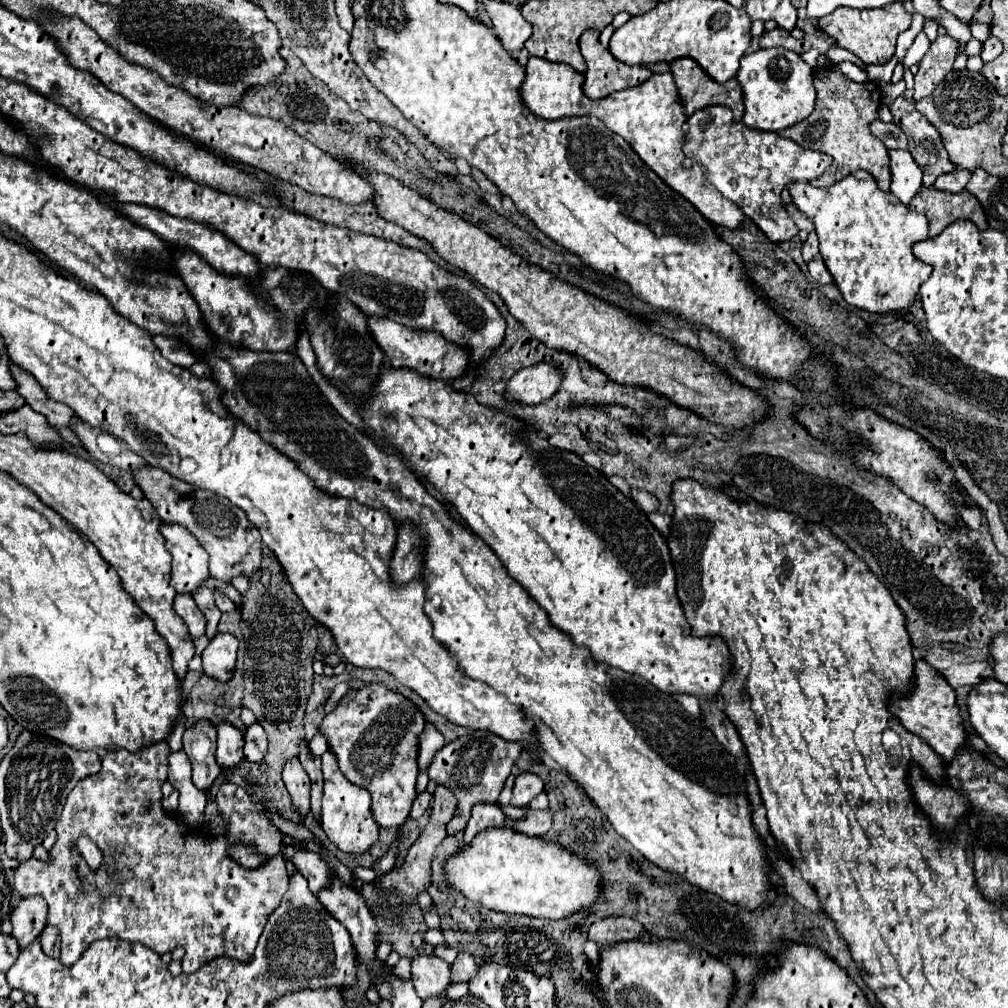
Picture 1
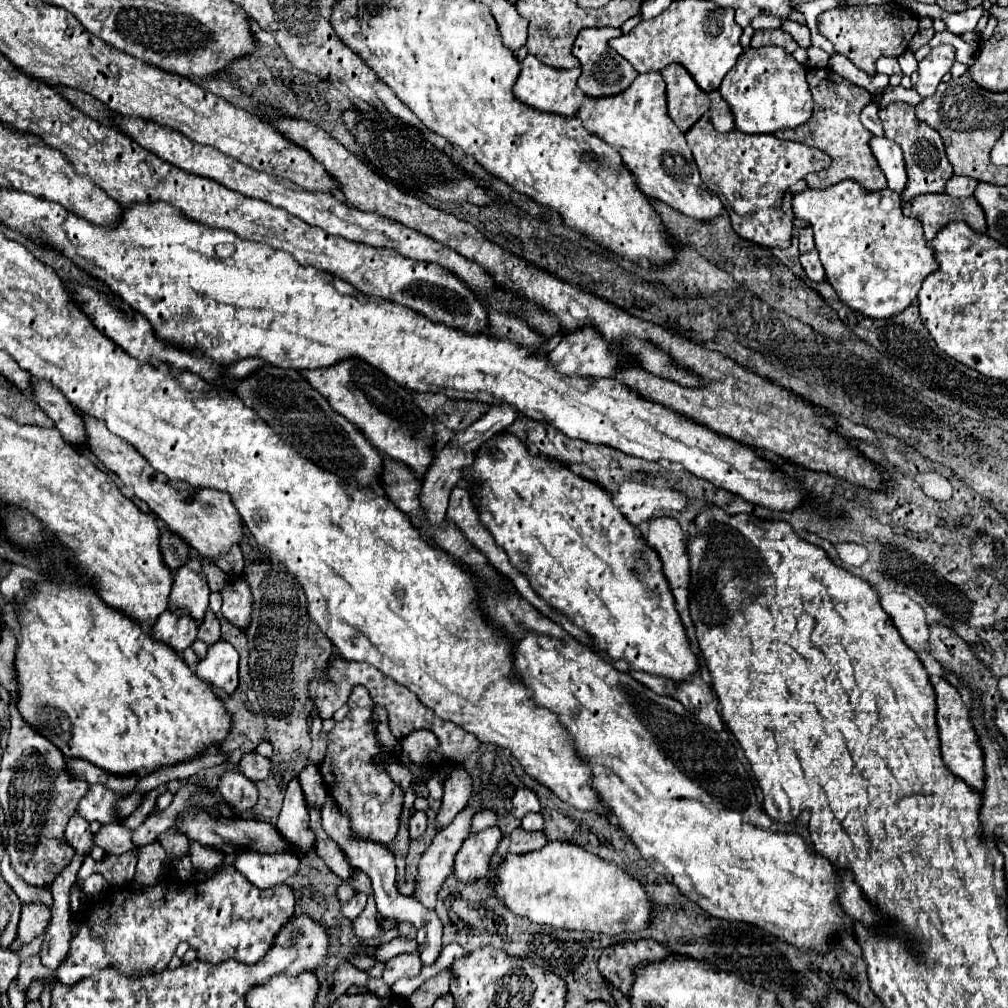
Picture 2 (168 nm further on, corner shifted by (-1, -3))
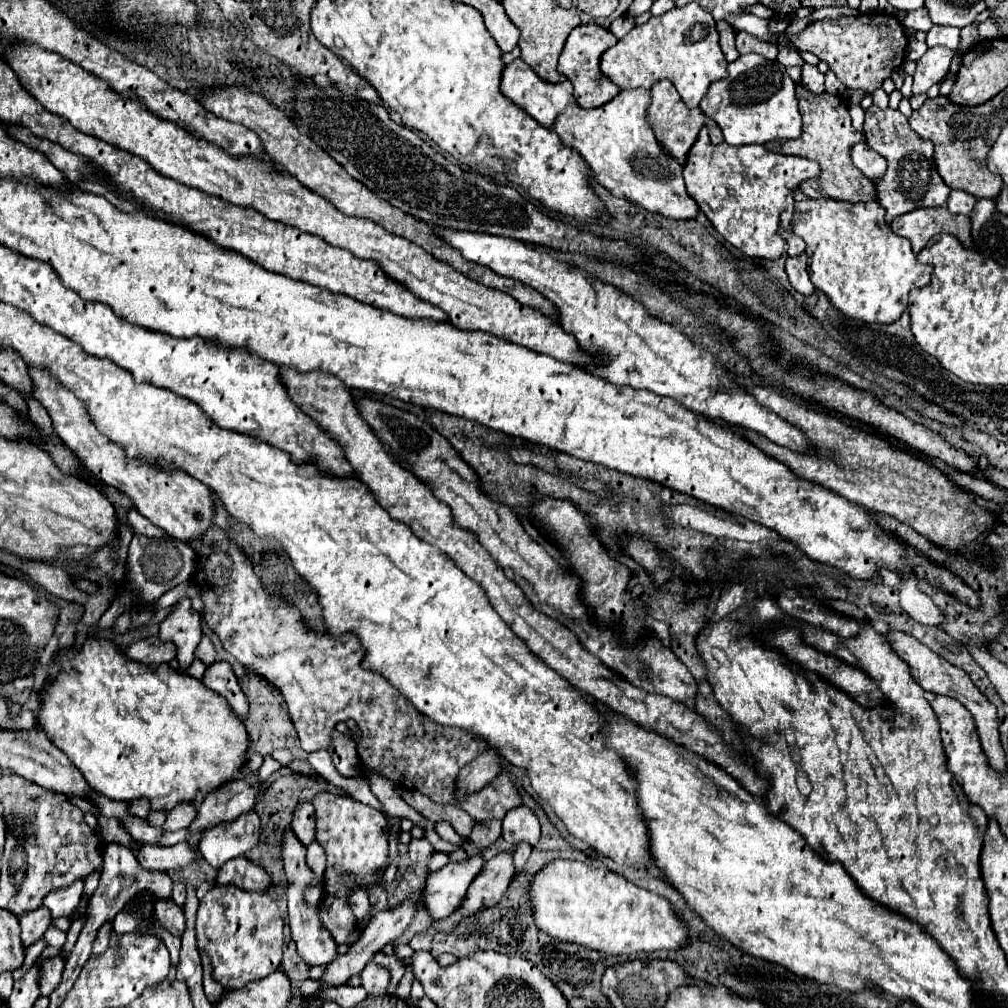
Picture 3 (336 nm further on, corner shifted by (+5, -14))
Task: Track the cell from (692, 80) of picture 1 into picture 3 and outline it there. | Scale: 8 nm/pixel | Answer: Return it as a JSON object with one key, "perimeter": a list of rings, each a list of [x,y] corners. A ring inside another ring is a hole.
{"perimeter":[[[663,79],[663,81],[657,81],[653,87],[651,87],[651,109],[649,109],[649,121],[655,129],[655,135],[659,139],[659,143],[665,147],[665,151],[669,151],[681,165],[685,165],[685,157],[687,157],[687,151],[691,149],[691,145],[695,143],[697,139],[697,133],[701,131],[701,127],[709,121],[707,115],[695,107],[695,109],[687,109],[687,105],[683,103],[679,91],[675,89],[675,85],[671,85],[671,81]]]}

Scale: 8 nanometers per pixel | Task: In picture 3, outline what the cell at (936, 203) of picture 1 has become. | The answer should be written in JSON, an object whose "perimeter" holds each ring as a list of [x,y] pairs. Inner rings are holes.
{"perimeter":[[[945,207],[917,209],[899,215],[891,221],[891,229],[911,241],[915,255],[939,233],[955,235],[963,247],[971,247],[971,219],[967,215],[951,215]]]}

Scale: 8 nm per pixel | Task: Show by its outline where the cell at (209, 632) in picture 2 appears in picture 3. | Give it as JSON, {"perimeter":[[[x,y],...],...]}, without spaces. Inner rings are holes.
{"perimeter":[[[203,635],[201,643],[199,643],[197,651],[195,651],[195,657],[201,659],[205,665],[211,665],[211,663],[217,659],[217,653],[215,653],[215,649],[213,649],[213,643],[211,643],[211,639],[209,639],[207,635]]]}

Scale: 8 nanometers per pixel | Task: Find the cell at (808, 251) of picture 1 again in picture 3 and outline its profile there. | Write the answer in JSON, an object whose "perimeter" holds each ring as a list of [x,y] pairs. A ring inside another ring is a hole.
{"perimeter":[[[785,231],[783,239],[787,241],[787,255],[789,257],[797,257],[805,253],[805,241],[801,237],[797,237],[793,231]]]}

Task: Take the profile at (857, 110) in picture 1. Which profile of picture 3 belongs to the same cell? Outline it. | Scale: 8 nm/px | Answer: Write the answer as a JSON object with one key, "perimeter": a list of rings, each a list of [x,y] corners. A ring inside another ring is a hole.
{"perimeter":[[[797,85],[799,109],[803,115],[803,135],[791,141],[769,141],[765,147],[775,153],[799,155],[813,159],[821,165],[821,175],[817,179],[809,179],[801,185],[807,197],[831,197],[843,201],[871,201],[877,199],[877,189],[871,179],[867,179],[853,163],[851,163],[851,147],[865,141],[865,135],[855,131],[851,125],[847,101],[833,93],[813,93],[805,85]]]}

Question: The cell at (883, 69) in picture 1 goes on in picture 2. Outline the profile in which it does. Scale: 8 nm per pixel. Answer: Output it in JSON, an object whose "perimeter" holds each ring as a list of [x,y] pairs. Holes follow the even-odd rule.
{"perimeter":[[[907,50],[907,52],[905,52],[901,58],[897,58],[897,60],[899,60],[899,64],[901,64],[903,74],[911,76],[911,74],[917,70],[917,60],[915,60],[915,56],[913,56],[911,50]]]}

